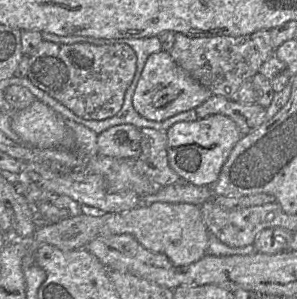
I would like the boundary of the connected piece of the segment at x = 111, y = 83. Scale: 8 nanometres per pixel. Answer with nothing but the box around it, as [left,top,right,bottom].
[27,41,137,120]

